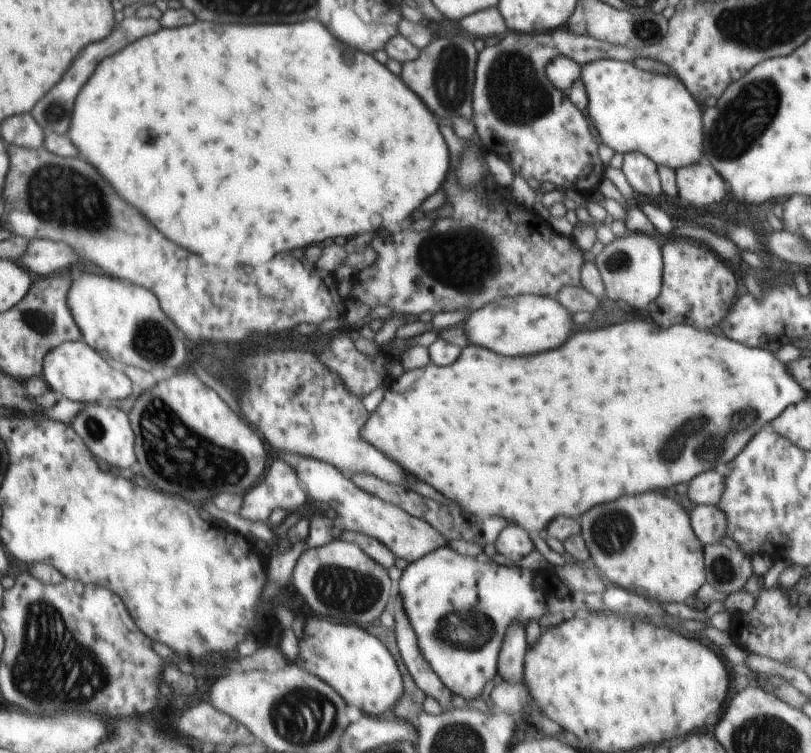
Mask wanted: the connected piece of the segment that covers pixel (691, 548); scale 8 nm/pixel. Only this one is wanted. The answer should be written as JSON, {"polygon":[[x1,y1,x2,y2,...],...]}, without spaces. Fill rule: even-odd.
{"polygon":[[646,492,638,496,624,496,614,502,594,506,580,520,581,537,588,547,596,568,608,582,626,590,632,590,641,597,648,597,657,602,690,603,704,582,706,573,703,557,703,545,694,534,689,514,676,500,660,494]]}

